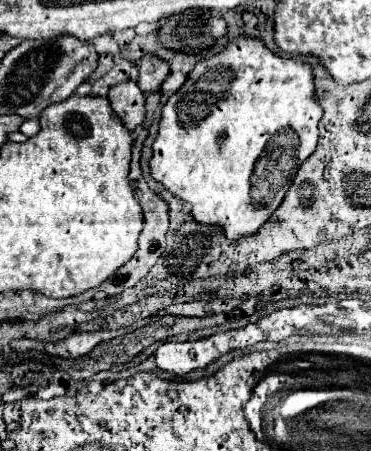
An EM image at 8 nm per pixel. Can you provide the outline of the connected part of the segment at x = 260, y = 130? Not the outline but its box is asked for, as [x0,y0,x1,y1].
[150,36,324,242]

